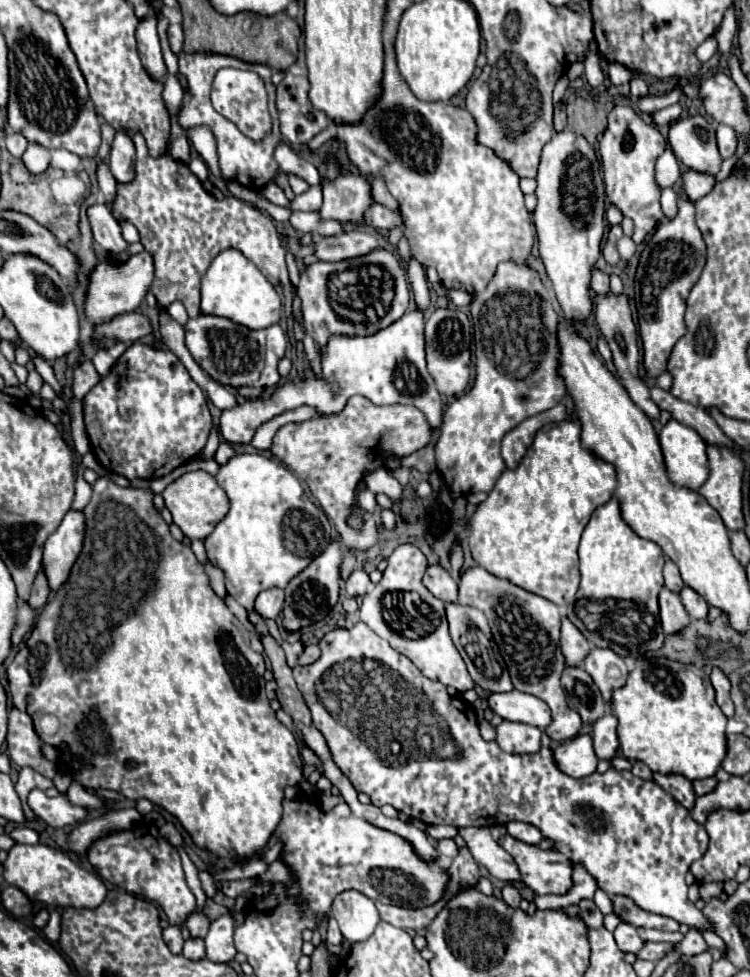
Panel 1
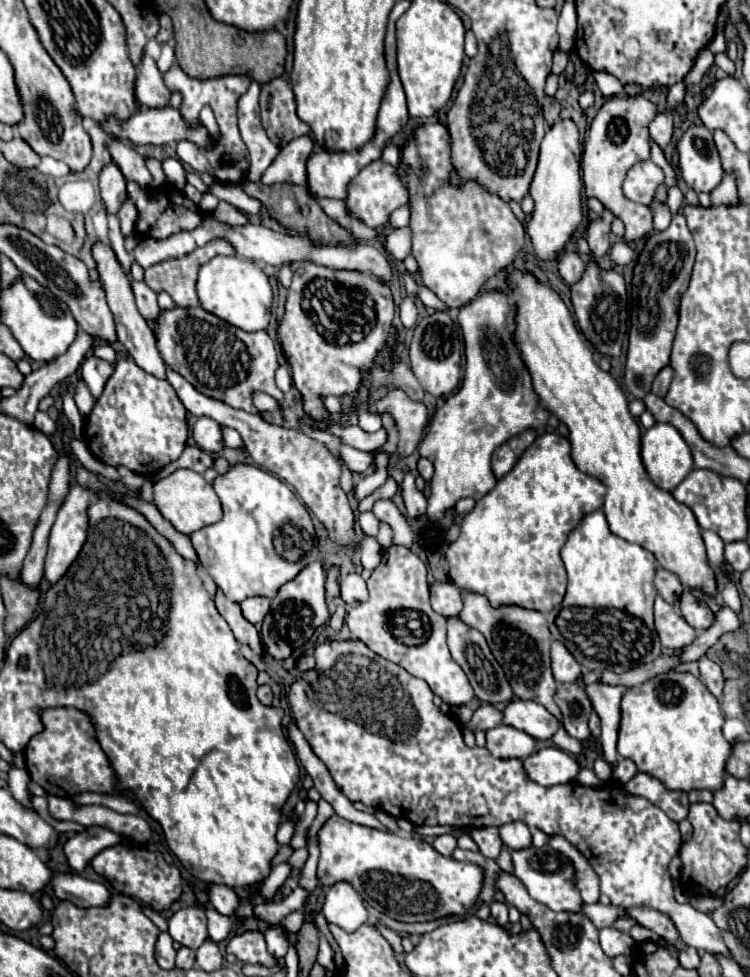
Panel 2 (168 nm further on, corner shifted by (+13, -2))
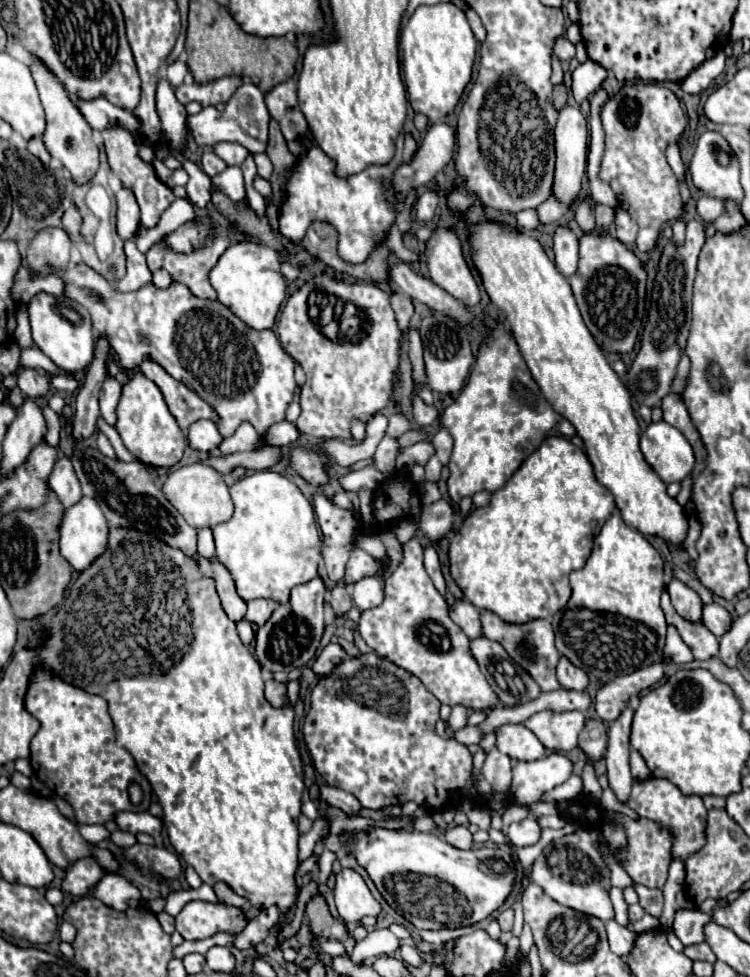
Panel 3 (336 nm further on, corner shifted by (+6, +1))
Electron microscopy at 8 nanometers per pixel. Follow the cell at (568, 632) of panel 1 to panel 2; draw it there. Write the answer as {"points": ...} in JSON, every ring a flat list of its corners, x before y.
{"points":[[561,642,551,644,551,668,557,684,575,682,581,676,581,666,569,656,569,650]]}

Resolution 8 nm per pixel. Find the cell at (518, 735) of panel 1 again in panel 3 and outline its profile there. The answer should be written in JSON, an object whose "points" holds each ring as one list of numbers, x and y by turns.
{"points":[[502,725,496,729,496,747,518,761,534,761,546,755,546,747,524,725]]}

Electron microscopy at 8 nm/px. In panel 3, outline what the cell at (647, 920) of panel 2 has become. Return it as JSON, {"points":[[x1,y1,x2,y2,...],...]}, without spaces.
{"points":[[676,909,672,931,684,945,694,945,704,941,702,927,712,919,710,913,702,913,698,909]]}

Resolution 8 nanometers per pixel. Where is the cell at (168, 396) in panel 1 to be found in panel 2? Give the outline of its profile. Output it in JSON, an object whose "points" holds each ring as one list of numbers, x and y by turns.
{"points":[[121,358,87,418,85,442,105,464,123,464,135,474,151,478,165,464,181,456,189,436,185,416,187,410,167,380,157,380,155,376,141,372,131,358]]}

